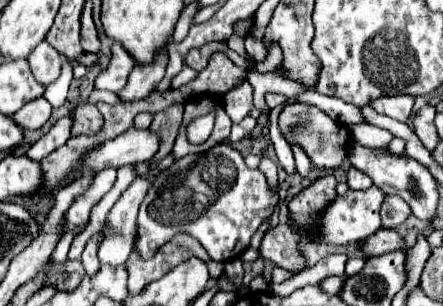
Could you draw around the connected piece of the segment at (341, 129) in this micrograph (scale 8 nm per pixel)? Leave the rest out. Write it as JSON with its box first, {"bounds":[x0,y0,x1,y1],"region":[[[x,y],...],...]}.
{"bounds":[280,104,350,170],"region":[[[304,104],[286,106],[280,114],[280,130],[290,144],[298,144],[304,148],[304,152],[308,154],[308,158],[316,168],[334,170],[340,168],[340,164],[346,160],[344,146],[350,142],[350,134],[346,126],[332,120],[328,114],[324,114],[314,106],[304,106]]]}

